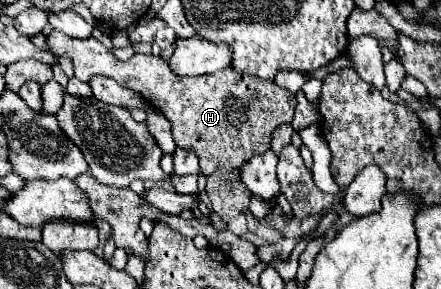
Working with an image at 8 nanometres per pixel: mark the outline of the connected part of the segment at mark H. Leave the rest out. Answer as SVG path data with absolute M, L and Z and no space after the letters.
M51 31L47 37L47 45L55 57L69 57L75 69L75 77L79 81L89 81L93 75L105 75L115 79L119 85L129 87L137 91L145 101L149 101L157 111L161 111L171 121L171 131L177 147L191 149L199 157L199 167L203 175L215 175L215 173L231 173L239 169L243 163L247 163L253 155L265 153L271 147L271 135L275 127L283 123L291 123L293 111L297 105L297 99L291 91L277 87L273 81L255 79L251 75L237 73L235 69L227 67L223 71L217 71L213 75L199 75L199 77L179 77L175 75L167 61L157 59L153 55L141 55L135 53L127 61L119 61L113 57L113 53L101 45L95 37L87 39L73 39L69 35L63 35L61 31Z

